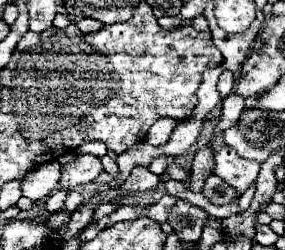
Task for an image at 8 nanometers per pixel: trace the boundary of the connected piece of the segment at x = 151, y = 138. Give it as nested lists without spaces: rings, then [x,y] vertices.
[[[158,119],[158,121],[152,125],[152,129],[148,131],[146,141],[152,143],[152,145],[162,145],[162,143],[166,143],[174,127],[176,127],[176,121],[174,121],[174,119]]]

